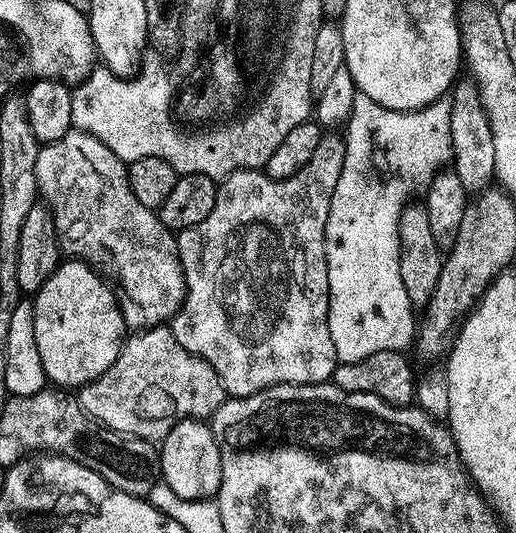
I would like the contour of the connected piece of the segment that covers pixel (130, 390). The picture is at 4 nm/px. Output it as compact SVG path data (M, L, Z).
M171 326L149 327L147 331L129 334L118 353L114 365L92 383L79 388L80 408L93 419L123 435L133 435L149 441L163 441L166 433L184 419L207 420L223 405L226 392L218 373L205 359L182 349L174 337Z

